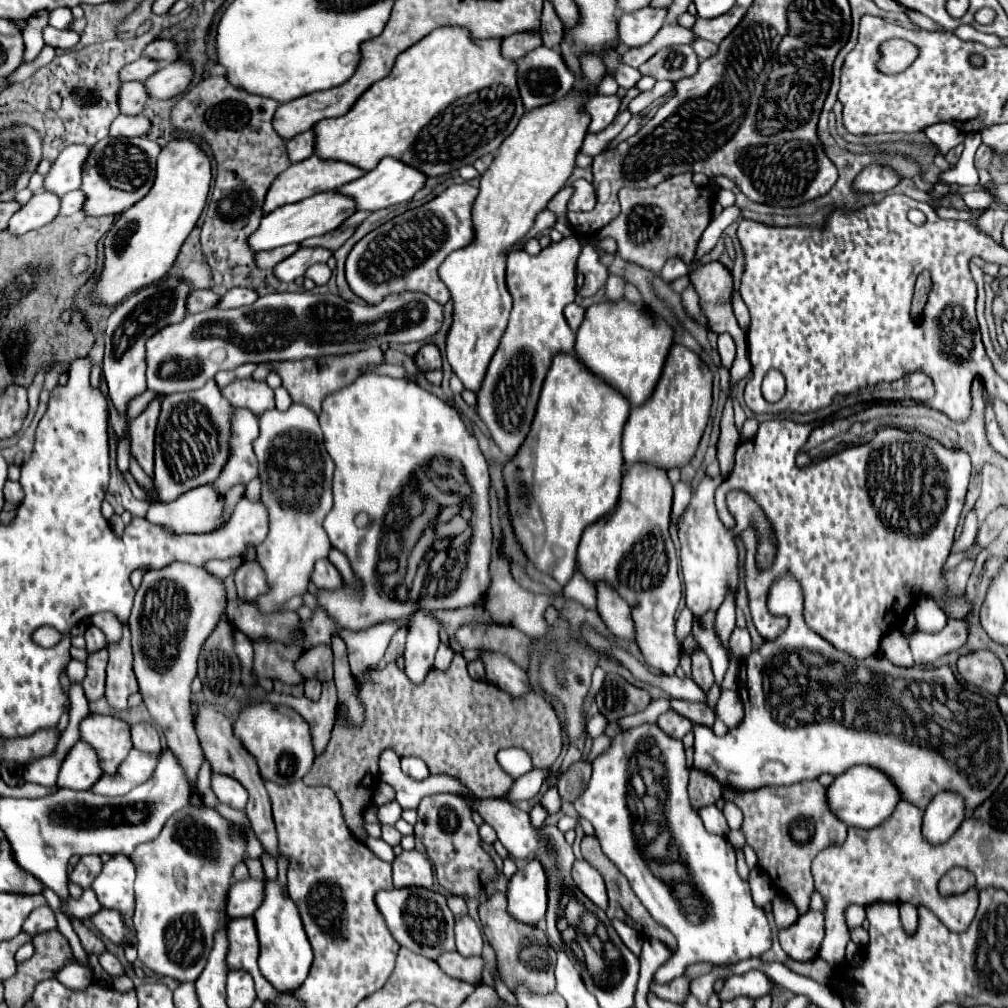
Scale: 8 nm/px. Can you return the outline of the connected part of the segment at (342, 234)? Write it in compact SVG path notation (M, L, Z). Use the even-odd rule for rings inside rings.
M357 225L355 227L343 227L343 229L335 229L327 235L321 235L321 237L313 237L313 239L305 239L301 243L301 247L325 247L325 249L339 249L353 233L357 231Z

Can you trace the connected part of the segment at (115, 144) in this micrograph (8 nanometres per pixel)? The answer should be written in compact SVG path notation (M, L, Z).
M105 137L95 143L85 169L83 169L83 185L81 189L87 195L85 215L101 217L101 215L121 215L129 207L133 207L139 199L143 199L155 179L155 159L161 147L147 137Z

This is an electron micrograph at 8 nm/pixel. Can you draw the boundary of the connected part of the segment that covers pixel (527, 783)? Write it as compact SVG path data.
M533 769L529 773L525 773L519 781L515 781L513 785L513 793L509 795L509 801L519 801L519 799L531 799L539 793L543 781L547 779L547 771L541 769Z

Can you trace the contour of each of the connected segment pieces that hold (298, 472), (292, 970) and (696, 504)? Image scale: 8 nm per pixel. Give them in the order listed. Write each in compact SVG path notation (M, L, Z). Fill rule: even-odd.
M293 403L287 411L277 411L277 409L265 411L259 417L259 425L261 425L261 431L259 431L257 441L253 441L253 449L259 459L259 479L263 483L261 499L269 509L269 535L257 549L257 561L267 575L269 591L257 601L257 605L265 613L273 613L279 609L283 601L307 591L309 575L313 571L315 561L327 557L329 553L331 543L323 529L323 519L331 511L331 505L333 505L333 497L331 497L333 463L329 459L329 453L325 451L317 415L305 405Z
M279 857L281 867L279 871L279 879L277 881L267 881L265 887L265 901L263 905L257 909L255 923L257 923L257 933L259 933L259 941L261 941L261 955L259 955L259 969L263 973L263 977L279 991L279 993L293 993L297 991L305 977L309 975L311 963L313 963L313 949L309 945L309 939L305 935L303 923L299 919L299 911L297 905L283 895L283 887L287 885L285 879L285 869L289 865L287 857Z
M705 475L695 489L689 507L681 515L681 521L677 523L677 537L681 543L681 569L685 577L685 597L687 607L693 611L695 617L703 617L707 611L717 611L721 603L725 601L727 591L737 593L739 585L739 551L735 537L739 537L741 527L725 529L723 523L717 517L715 511L715 489L721 485L725 477L709 477Z

